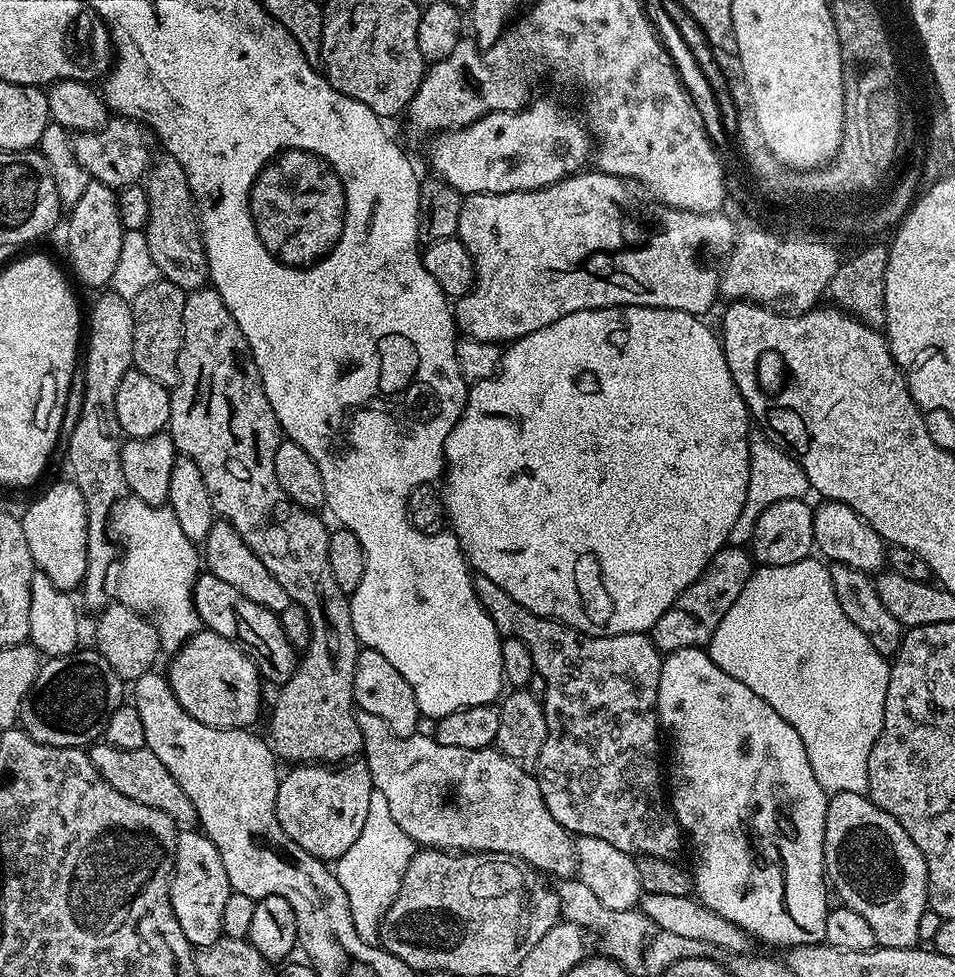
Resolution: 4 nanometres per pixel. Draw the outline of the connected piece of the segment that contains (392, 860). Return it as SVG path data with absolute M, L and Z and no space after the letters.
M372 791L370 814L366 814L362 834L358 834L357 840L350 845L350 850L346 850L346 854L342 854L342 858L334 864L338 882L342 882L342 890L346 890L346 902L350 902L354 930L358 930L363 940L372 942L377 939L380 921L384 919L386 910L390 910L402 886L406 866L410 866L417 851L417 844L390 815L390 802L386 802L381 792Z

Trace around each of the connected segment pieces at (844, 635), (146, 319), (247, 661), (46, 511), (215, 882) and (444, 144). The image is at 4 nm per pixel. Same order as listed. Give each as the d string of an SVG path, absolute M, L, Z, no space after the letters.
M820 558L799 560L790 566L757 567L753 571L750 582L746 582L746 586L742 586L742 594L738 594L738 598L734 598L734 606L730 606L730 610L726 610L726 618L722 618L722 622L718 622L718 630L714 630L714 638L707 644L706 651L708 657L723 672L730 674L730 678L738 678L738 682L742 682L742 686L750 686L750 690L754 690L754 694L758 694L758 698L762 698L762 702L770 702L770 706L774 706L774 710L778 710L778 714L782 714L782 718L786 718L786 722L790 722L790 726L794 726L794 730L798 730L798 738L802 738L802 746L806 746L806 758L810 758L810 770L814 770L814 778L818 778L818 786L822 786L829 794L837 792L867 793L870 750L874 750L874 742L884 729L886 686L890 682L890 664L886 657L878 654L878 650L874 650L870 638L866 638L866 634L862 634L862 630L858 630L858 626L854 626L854 622L850 622L850 618L846 618L842 606L838 606L838 594L834 594L834 586L828 570L829 565Z
M161 278L154 286L146 286L138 298L131 300L134 314L134 354L132 363L135 371L162 382L170 390L180 381L180 351L184 341L184 298L183 288Z
M207 630L196 632L185 640L184 645L171 657L172 665L166 669L168 685L174 690L178 702L190 714L190 718L198 718L206 726L215 728L247 728L260 716L260 684L262 677L252 657L248 656L232 640L222 638L222 634L214 634Z
M71 482L65 484L56 484L53 488L48 488L32 505L28 508L28 513L22 516L24 533L26 534L26 546L30 546L30 554L32 555L32 563L39 571L46 574L46 578L50 578L50 582L54 582L54 586L58 586L58 590L63 592L75 593L81 587L86 578L86 546L88 545L88 527L86 526L86 502L82 498L82 494L78 490L78 486Z
M180 830L176 834L176 857L174 858L174 866L172 867L172 881L170 882L170 906L174 910L174 918L178 918L178 926L182 926L182 934L186 934L186 938L192 943L193 949L205 948L206 946L214 946L214 942L218 942L224 936L224 927L222 926L222 914L226 907L226 898L230 898L233 892L230 886L230 878L226 878L226 866L222 866L222 854L218 854L218 850L214 846L214 842L210 842L210 838L204 835L203 831L188 832L192 830Z
M533 99L518 112L497 112L485 114L473 124L459 131L440 134L428 148L428 160L437 177L454 186L462 194L473 196L479 192L525 192L557 184L568 176L574 176L585 167L584 159L594 152L594 137L579 115L563 112L552 100Z

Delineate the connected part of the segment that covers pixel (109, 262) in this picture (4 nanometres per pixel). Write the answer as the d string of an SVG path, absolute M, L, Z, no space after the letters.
M89 179L88 185L86 186L86 191L83 192L82 198L78 198L78 202L71 208L71 210L67 213L66 216L66 224L68 220L68 260L72 263L72 272L71 275L81 280L82 283L85 284L88 288L100 288L96 290L104 290L109 287L112 283L112 279L114 278L114 269L118 266L118 258L121 256L122 251L122 238L124 237L124 227L122 226L122 218L118 212L118 192L117 189L111 188L110 186L106 186L102 182L98 182L97 180Z

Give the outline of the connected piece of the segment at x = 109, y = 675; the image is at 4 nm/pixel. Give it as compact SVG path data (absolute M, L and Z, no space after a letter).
M77 650L68 656L53 656L45 659L40 665L40 672L34 678L34 686L24 699L24 705L20 711L19 727L34 742L42 742L46 746L55 748L84 748L91 746L103 737L106 722L110 722L110 714L118 710L118 706L125 699L126 684L120 676L102 658L102 654L95 650Z

